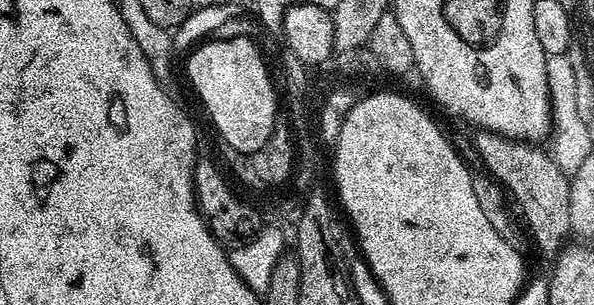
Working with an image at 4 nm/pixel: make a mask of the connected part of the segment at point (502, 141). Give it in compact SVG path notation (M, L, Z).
M479 133L475 139L475 147L479 150L479 155L483 158L483 163L511 190L511 195L515 198L517 206L523 210L523 219L527 222L527 227L531 230L533 238L539 242L539 247L543 251L552 251L552 253L560 250L563 238L567 235L567 230L572 230L571 221L571 179L568 172L560 167L558 162L550 154L547 155L543 151L538 151L538 146L530 145L525 141L514 141L506 139L501 135L493 135L490 133Z

